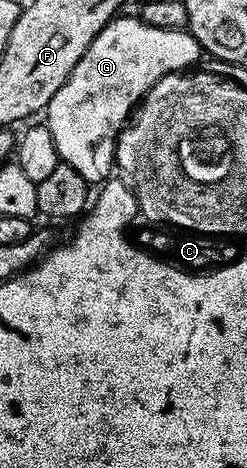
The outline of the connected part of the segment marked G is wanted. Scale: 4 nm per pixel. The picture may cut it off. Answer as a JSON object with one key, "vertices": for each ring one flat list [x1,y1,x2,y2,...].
{"vertices":[[115,16,92,39,88,51,44,110,44,123,52,131,59,162,80,171,88,183,102,183,111,176,118,134,149,89,164,75,197,66,198,56,204,53,186,29,148,27,141,16,122,16]]}

